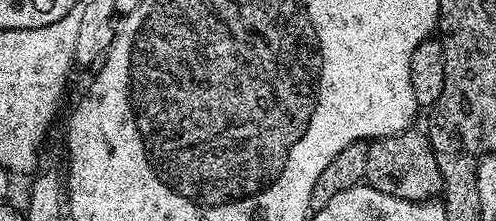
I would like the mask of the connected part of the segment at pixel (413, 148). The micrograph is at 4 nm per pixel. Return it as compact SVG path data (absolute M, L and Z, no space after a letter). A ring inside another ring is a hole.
M408 127L396 132L394 137L381 137L369 144L369 159L365 163L365 181L385 195L410 201L430 201L443 191L441 171L433 155L426 132Z

